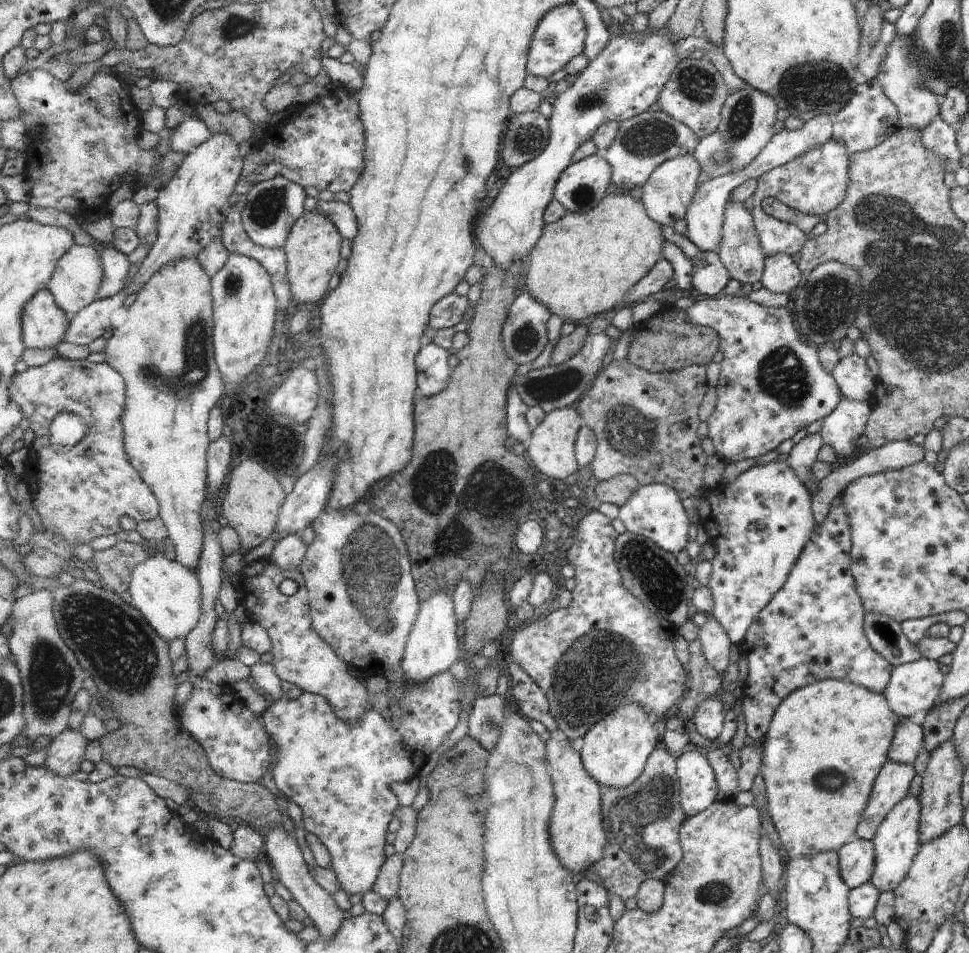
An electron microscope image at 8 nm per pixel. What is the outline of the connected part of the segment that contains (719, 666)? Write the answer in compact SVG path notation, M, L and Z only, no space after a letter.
M709 616L708 622L700 627L699 641L708 664L720 674L725 672L729 666L732 642L713 616Z

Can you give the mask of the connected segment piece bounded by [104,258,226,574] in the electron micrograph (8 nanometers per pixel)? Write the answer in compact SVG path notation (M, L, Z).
M182 258L164 266L128 307L112 316L113 336L107 340L104 362L115 367L127 382L127 409L124 415L128 454L136 470L143 474L161 502L161 517L166 522L177 559L199 574L204 552L204 502L209 499L209 450L212 436L209 425L212 410L226 395L226 380L217 361L215 347L215 298L213 278L197 258Z

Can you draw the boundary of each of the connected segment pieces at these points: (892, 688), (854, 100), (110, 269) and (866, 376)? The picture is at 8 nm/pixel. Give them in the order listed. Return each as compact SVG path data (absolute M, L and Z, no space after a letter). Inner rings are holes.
M922 657L920 660L893 667L890 682L883 695L890 710L901 718L909 719L927 713L937 704L944 686L944 678L946 676L942 674L938 661Z
M873 78L854 88L850 102L844 105L833 116L833 133L831 138L842 142L851 155L854 152L870 150L888 138L894 130L899 128L899 116L896 105L883 94L878 80Z
M108 245L102 254L102 262L106 270L106 278L100 290L100 299L112 298L122 293L129 285L130 258L121 250Z
M854 353L842 358L832 370L841 398L854 402L871 402L872 392L878 385L877 376L872 374L866 360Z

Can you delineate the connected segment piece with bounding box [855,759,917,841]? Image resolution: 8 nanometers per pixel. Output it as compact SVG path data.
M887 759L876 777L868 806L856 828L858 839L873 840L886 814L908 796L912 780L917 780L913 765Z

